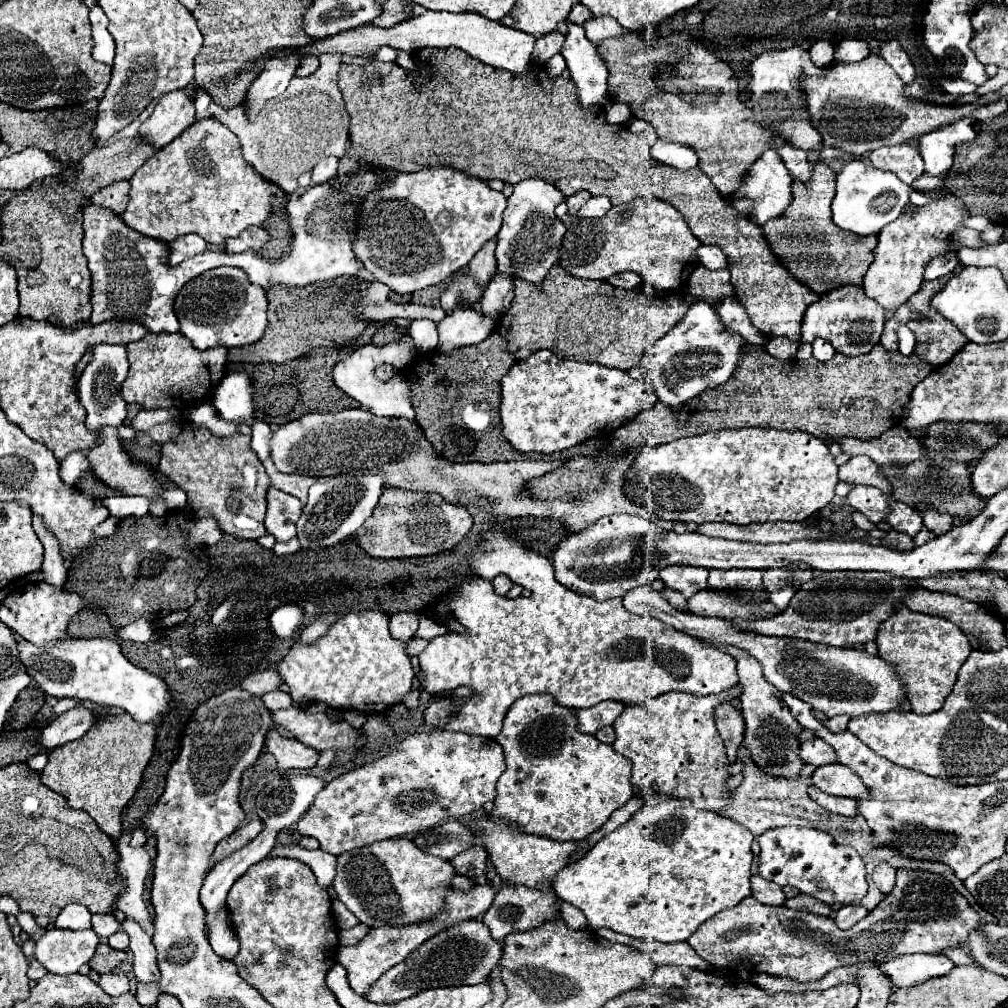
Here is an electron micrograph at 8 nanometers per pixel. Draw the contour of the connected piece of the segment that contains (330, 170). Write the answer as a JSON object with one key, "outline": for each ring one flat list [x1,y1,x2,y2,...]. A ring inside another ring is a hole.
{"outline":[[329,156,329,158,323,158,315,164,315,168,311,170,311,182,313,184,323,184,327,180,331,180,335,174,337,174,337,158,335,156]]}

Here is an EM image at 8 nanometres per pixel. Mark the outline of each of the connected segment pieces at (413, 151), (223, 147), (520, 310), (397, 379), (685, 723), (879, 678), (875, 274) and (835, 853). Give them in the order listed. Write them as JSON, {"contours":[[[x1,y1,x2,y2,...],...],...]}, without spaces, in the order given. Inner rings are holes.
{"contours":[[[425,48,425,50,417,50,417,54,411,56,413,62,415,62,415,76,409,76,403,68,399,68,397,64,393,62,371,62,367,64,365,68,361,66,353,66,353,64,343,64,341,66,341,72,339,72,339,88,343,92,343,100,347,104,347,112,351,116,351,128,349,128,349,140,351,140,351,150,349,154,357,160,365,160,365,162,371,162,371,164,379,164,379,166,385,166,385,168,393,168,397,172,417,172,421,168,435,168,435,166,449,166,453,170,459,170,459,172,465,172,469,176,475,176,475,178,497,178,497,180,503,180,505,184,517,184,525,178,541,178,545,182,551,182,553,186,557,186,565,196,571,196,579,190,587,190,591,192,591,196,609,196,613,204,625,204,633,198,639,198,639,196,655,196,671,206,675,206,687,220,691,232,695,234,697,240,701,240,703,244,717,244,723,254,729,258,729,272,731,272,731,284,735,288,735,296,739,298,739,302,745,306,749,318,751,318,751,324,767,338,773,338,773,336,787,336,789,340,795,340,799,342,801,340,801,320,803,320,803,314,807,310,807,306,811,306,813,302,819,300,819,294,815,294,813,290,805,288,803,284,799,284,781,264,779,260,775,258,775,254,771,252,769,248,769,242,765,240,763,236,763,230,753,224,749,218,743,218,743,216,737,216,737,210,727,204,725,198,721,198,717,194,717,188,713,188,711,180,699,170,699,168,693,168,693,170,675,170,667,164,661,164,657,162,651,154,643,154,637,150,637,136,627,128,627,126,613,126,605,120,605,110,603,106,585,106,579,104,577,100,577,88,569,76,569,70,565,70,559,78,551,80,545,72,545,66,541,64,533,64,529,68,529,72,525,72,523,76,513,76,511,72,505,72,505,70,499,70,499,68,493,68,493,66,487,66,487,64,481,64,481,60,473,60,471,56,465,56,465,52,461,52,459,48]],[[203,118,195,120,181,136,177,136,173,142,157,150,129,180,129,204,123,214,125,224,129,224,133,230,171,242,183,234,195,232,205,242,221,246,225,238,239,236,249,226,261,226,277,206,285,206,287,198,279,194,279,190,261,178,251,164,247,164,241,156,241,146,237,136,219,120,215,118]],[[557,266,551,268,541,286,515,280,515,298,495,330,507,340,507,350,515,360,525,360,533,352,547,348,559,358,631,370,641,362,643,354,685,316,685,308,693,302,697,302,697,298,687,292,687,288,679,288,677,300,677,290,661,292,645,280,637,284,637,288,623,290,603,280,569,276,565,268]],[[405,334,403,338,385,344,385,346,361,346,357,352,353,352,351,356,347,356,345,360,341,360,335,368,333,368,333,380,335,386,339,390,343,390,347,396,355,398,361,406,365,406,367,410,371,410,377,416,395,416,395,418,415,418,415,410,411,404,411,388,407,384,407,380,401,376,401,364,409,364,415,356,415,344,413,338,409,334],[383,364,391,364,393,368,397,368,399,372,389,378,389,380,379,380,375,376,375,368,383,366]],[[741,686,729,694,693,696,687,692,661,694,649,702,625,706,615,720,613,750,631,760,631,784,647,794,665,794,671,798,687,798,695,808,723,814,733,798,727,788,729,758,723,740,715,728,715,708,727,698,739,698]],[[651,586,633,588,623,596,623,606,629,612,639,616,655,616,661,622,673,626,679,632,685,632,699,640,711,640,721,644,731,644,753,658,757,658,763,666,765,678,779,688,781,692,789,692,803,702,811,704,811,708,825,712,829,718,837,714,861,716,871,712,889,712,897,710,907,698,903,684,895,676,895,668,889,666,879,656,871,656,865,650,855,648,835,648,825,644,811,644,807,640,797,638,773,638,755,632,745,632,735,628,729,620,723,618,703,618,689,612,681,612,673,608,659,592,651,590]],[[939,196,929,206,919,208,917,214,901,214,893,224,887,224,879,232,879,246,875,252,875,260,869,266,863,282,863,290,867,298,875,300,885,310,895,310,903,302,907,302,923,282,923,270,929,260,935,256,949,254,947,244,949,236,961,228,961,222,969,218,969,212,961,200,955,196]],[[783,826,771,828,757,840,761,854,759,854,759,874,765,880,771,880,779,886,793,886,803,894,809,894,829,906,849,906,859,904,861,898,867,894,867,880,865,880,865,864,855,848,837,844,831,834,813,830,813,828,799,828,799,826]]]}

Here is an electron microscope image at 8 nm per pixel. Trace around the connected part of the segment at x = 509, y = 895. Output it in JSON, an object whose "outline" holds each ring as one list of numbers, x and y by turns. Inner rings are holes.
{"outline":[[503,886,491,904,491,908,483,914,483,924,491,930,491,936,501,942,511,932,523,932,539,926,545,920,555,918,559,912,559,906,553,898,553,892,537,890,537,888,525,888,525,886]]}

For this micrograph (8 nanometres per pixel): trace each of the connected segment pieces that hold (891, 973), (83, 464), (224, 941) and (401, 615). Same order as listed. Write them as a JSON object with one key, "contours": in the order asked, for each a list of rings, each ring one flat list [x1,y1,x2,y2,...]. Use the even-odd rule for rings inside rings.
{"contours":[[[907,954,879,964,881,972,891,980,891,988,909,988,931,978,945,976,953,970,953,962,943,954]],[[73,452,67,456,69,464,59,464,59,472,61,472,61,480,69,486,75,486,79,480,67,480,67,476,75,476,75,474,83,474,89,470,89,460,85,458,85,452]],[[221,910,217,916,217,922,211,926,211,936,209,936,209,944,215,950,215,954,219,954,221,958,233,960,233,954,237,954,237,950,239,950,237,938,233,934,235,932,229,924,227,910]],[[398,612,390,617,389,630,391,634,401,634,401,640,413,638,417,630,417,614,413,612]]]}

